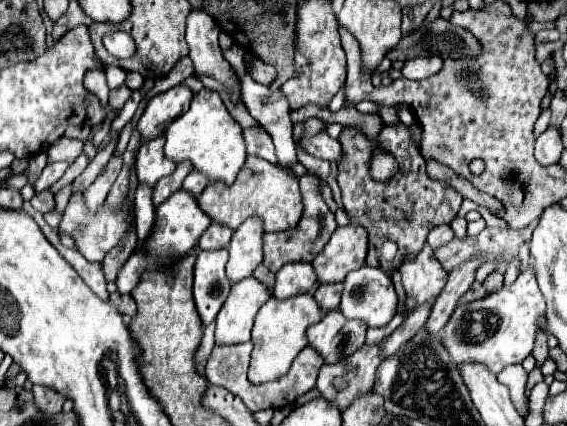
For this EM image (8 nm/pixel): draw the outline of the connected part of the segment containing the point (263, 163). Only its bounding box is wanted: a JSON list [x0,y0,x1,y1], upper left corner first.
[197,156,303,232]

